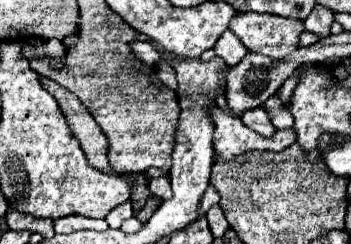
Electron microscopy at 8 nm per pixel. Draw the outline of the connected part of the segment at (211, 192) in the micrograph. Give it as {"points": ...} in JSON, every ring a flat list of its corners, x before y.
{"points":[[207,187,207,191,203,193,203,199,201,199,201,203,199,203,199,217,203,217,203,215,207,213,207,209,213,207,215,203,219,203,217,191,215,191,213,187]]}

